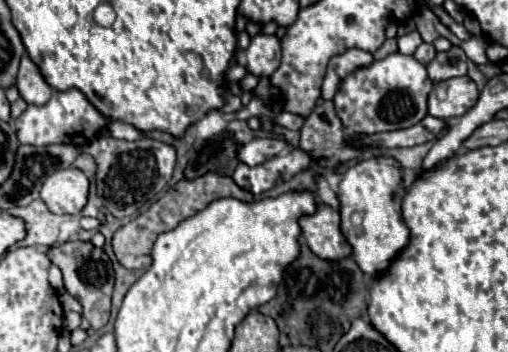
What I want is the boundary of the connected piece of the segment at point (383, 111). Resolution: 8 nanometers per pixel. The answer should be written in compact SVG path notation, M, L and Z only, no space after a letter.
M394 53L386 59L374 61L368 67L362 67L350 73L336 97L334 105L338 117L350 133L384 133L394 129L406 129L420 123L428 115L428 93L432 91L432 81L428 79L426 67L418 63L414 57Z

